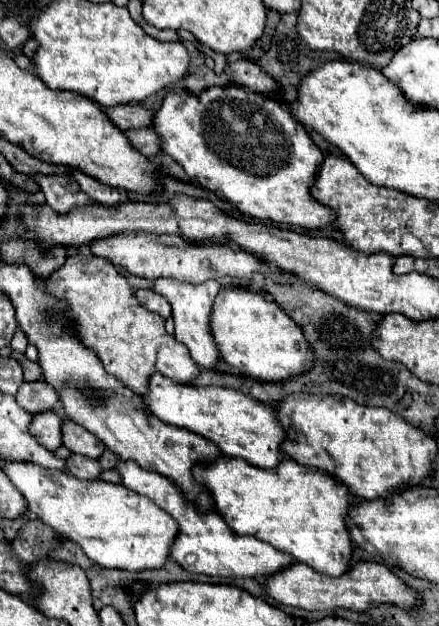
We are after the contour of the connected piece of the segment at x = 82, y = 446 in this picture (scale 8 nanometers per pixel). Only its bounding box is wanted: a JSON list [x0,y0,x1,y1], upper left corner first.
[63,420,105,460]

